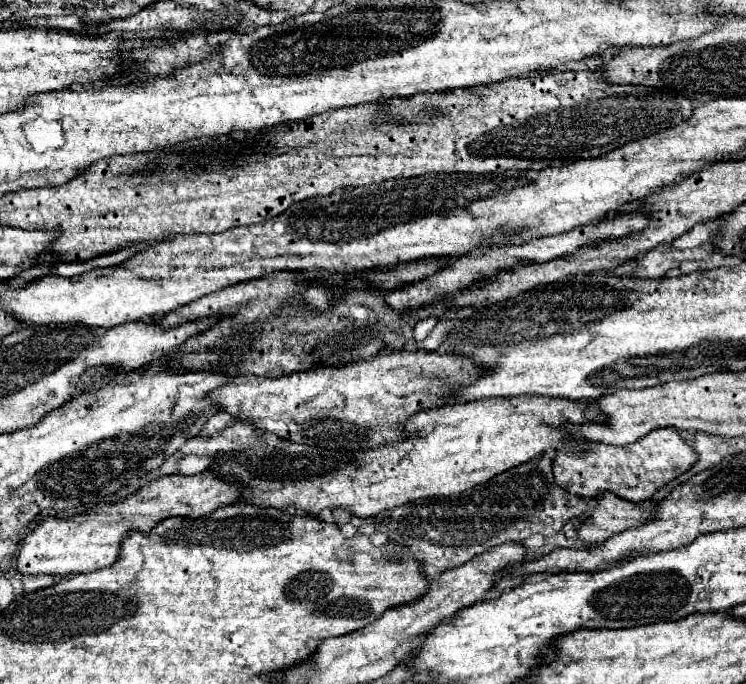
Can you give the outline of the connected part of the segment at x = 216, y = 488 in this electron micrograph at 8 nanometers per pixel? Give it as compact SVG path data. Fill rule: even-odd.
M201 472L195 476L163 476L131 496L115 502L99 502L93 508L87 508L81 514L69 518L53 518L43 516L41 522L33 526L33 530L25 536L15 552L15 566L19 574L81 574L93 572L97 568L111 566L117 560L121 538L137 528L141 532L149 532L157 522L171 516L205 516L219 506L237 502L237 488L221 482L211 472Z

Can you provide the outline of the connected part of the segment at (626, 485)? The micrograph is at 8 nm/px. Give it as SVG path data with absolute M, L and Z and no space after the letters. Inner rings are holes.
M657 428L645 438L639 438L637 442L621 448L597 442L579 442L575 446L565 446L553 460L553 476L561 488L581 498L593 498L599 492L613 492L619 498L643 502L649 500L657 488L687 472L695 460L697 454L689 444L685 444L677 430Z

